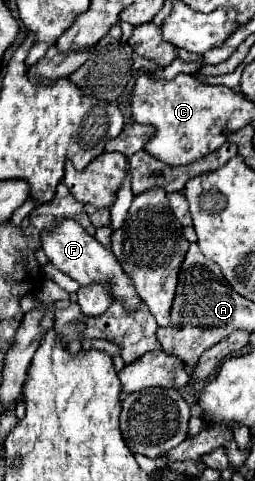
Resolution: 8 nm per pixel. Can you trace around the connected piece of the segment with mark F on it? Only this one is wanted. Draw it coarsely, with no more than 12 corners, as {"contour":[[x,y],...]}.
{"contour":[[78,221],[42,231],[42,249],[80,285],[110,281],[140,305],[116,257]]}

